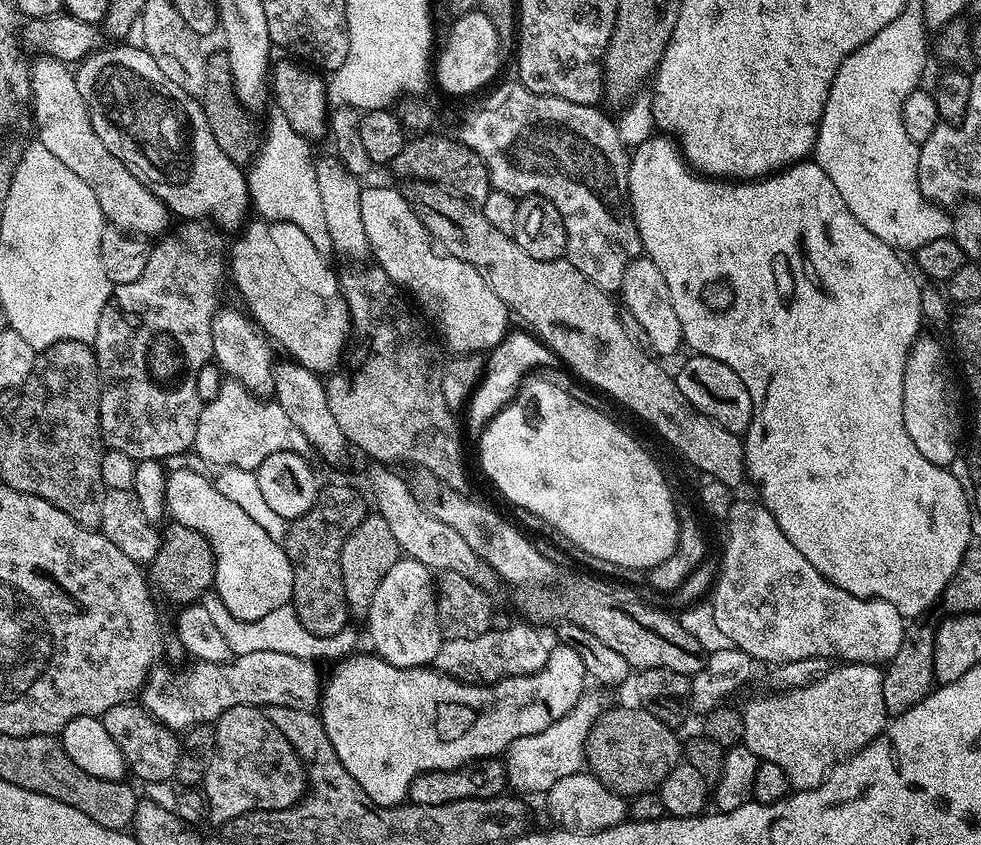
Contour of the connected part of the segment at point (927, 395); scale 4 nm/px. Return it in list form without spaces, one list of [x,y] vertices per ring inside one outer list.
[[[921,335],[912,344],[912,349],[906,362],[904,371],[904,421],[906,434],[910,434],[910,442],[918,446],[922,458],[934,462],[939,468],[948,468],[956,460],[956,455],[961,455],[960,424],[956,421],[956,408],[952,405],[952,392],[948,389],[948,356],[944,348],[932,336]]]

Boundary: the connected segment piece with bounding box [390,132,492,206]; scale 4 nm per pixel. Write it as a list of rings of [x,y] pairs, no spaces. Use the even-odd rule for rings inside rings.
[[[434,133],[418,134],[405,141],[397,158],[391,162],[391,171],[394,170],[398,176],[409,175],[408,177],[411,179],[437,183],[456,192],[457,195],[471,201],[472,204],[482,206],[492,187],[489,182],[488,171],[481,159],[457,139],[438,136]]]

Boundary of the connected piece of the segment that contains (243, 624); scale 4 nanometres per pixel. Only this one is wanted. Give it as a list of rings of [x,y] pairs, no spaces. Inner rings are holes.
[[[291,604],[278,606],[278,610],[273,610],[271,614],[266,614],[266,618],[258,618],[254,622],[245,620],[235,620],[225,608],[216,606],[212,608],[214,626],[222,630],[226,642],[232,647],[233,653],[253,652],[254,650],[272,650],[278,654],[294,654],[294,658],[302,658],[313,662],[320,662],[325,656],[331,662],[339,662],[345,656],[353,655],[357,651],[356,643],[360,636],[352,626],[338,630],[338,634],[329,636],[315,636],[302,626],[295,608]]]

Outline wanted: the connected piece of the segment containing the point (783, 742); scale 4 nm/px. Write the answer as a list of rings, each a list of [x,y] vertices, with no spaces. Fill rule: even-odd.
[[[844,662],[839,666],[829,667],[824,675],[806,686],[780,690],[772,694],[776,696],[760,696],[742,708],[742,743],[760,761],[774,762],[774,766],[779,766],[793,789],[816,788],[841,760],[847,760],[854,753],[861,752],[873,738],[884,731],[890,717],[886,710],[886,702],[882,698],[883,681],[884,673],[877,665]]]

